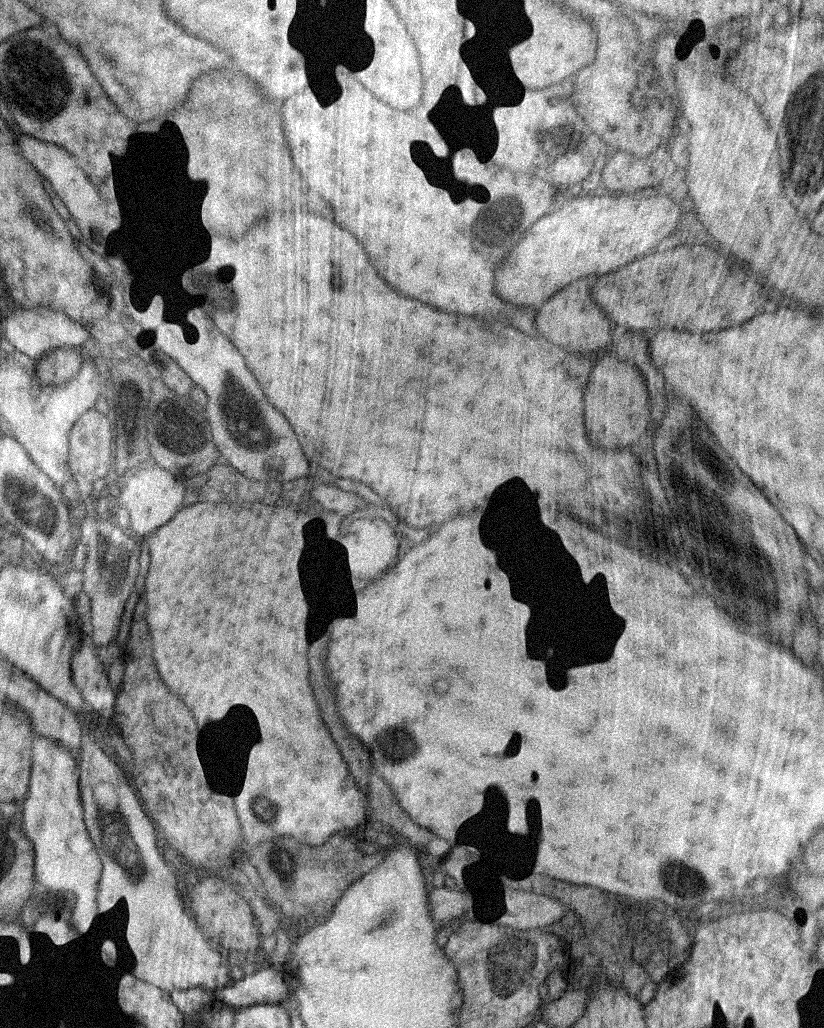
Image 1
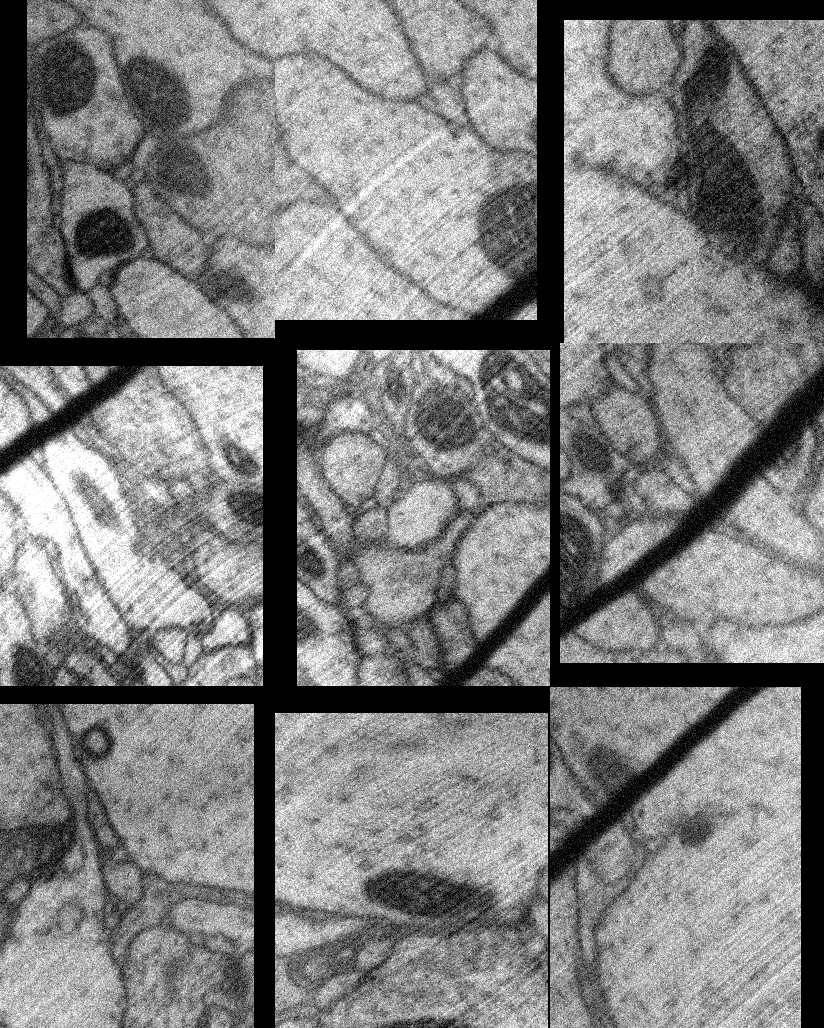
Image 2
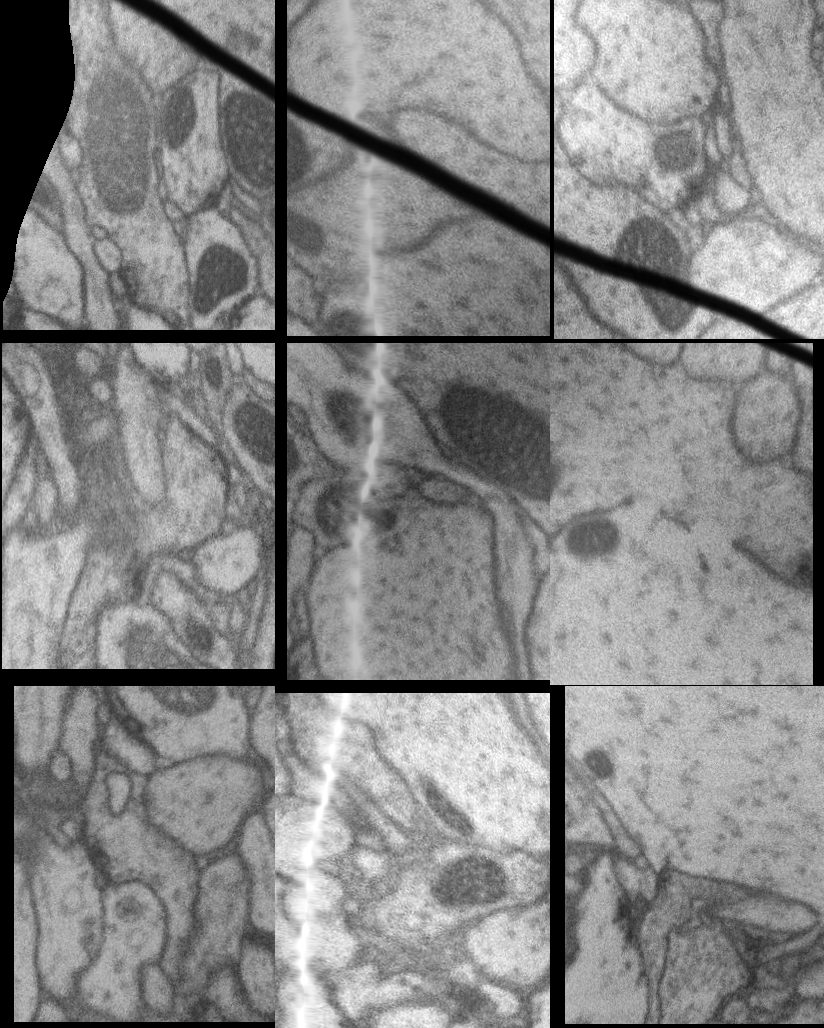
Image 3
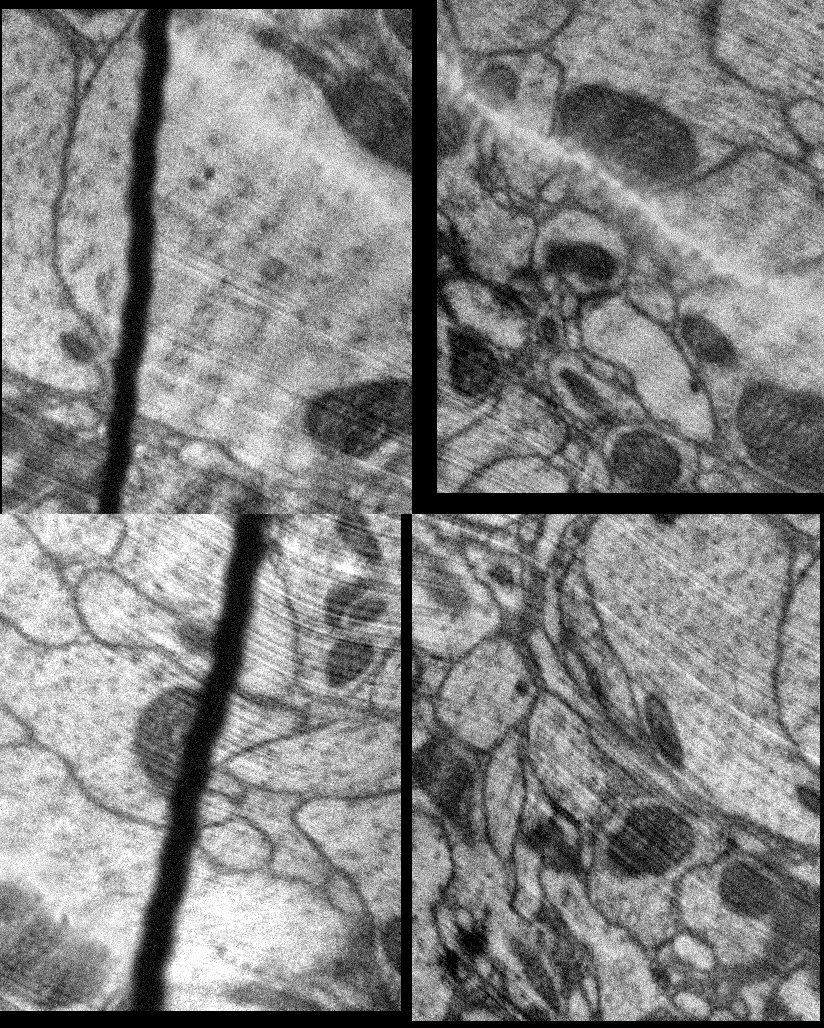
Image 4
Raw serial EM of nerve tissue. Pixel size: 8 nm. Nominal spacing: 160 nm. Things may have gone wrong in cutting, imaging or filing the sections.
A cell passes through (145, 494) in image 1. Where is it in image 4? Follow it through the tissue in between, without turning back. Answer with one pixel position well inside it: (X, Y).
(522, 485)

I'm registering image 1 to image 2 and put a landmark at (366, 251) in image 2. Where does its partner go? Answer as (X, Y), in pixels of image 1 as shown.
(383, 264)

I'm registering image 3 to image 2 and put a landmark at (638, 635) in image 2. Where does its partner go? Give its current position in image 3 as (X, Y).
(728, 374)

